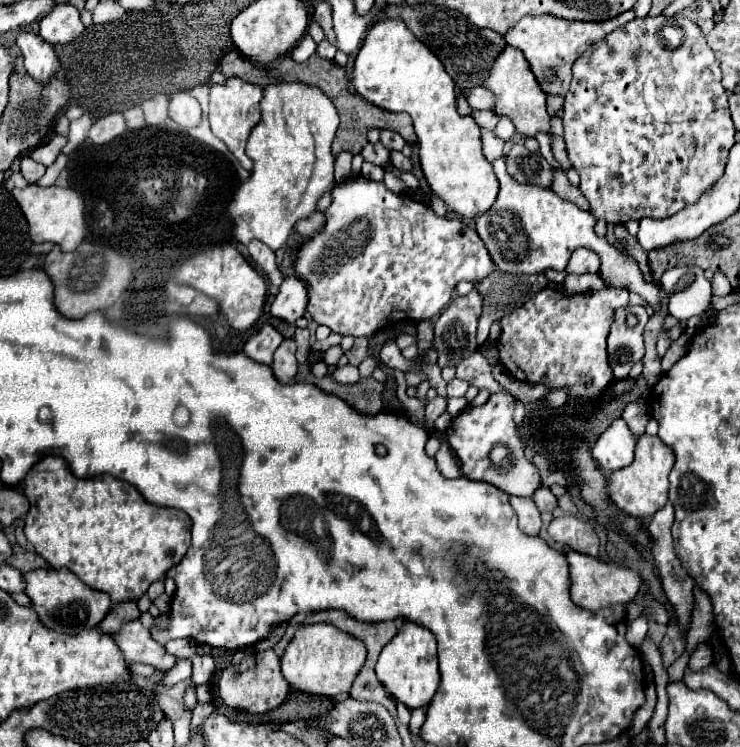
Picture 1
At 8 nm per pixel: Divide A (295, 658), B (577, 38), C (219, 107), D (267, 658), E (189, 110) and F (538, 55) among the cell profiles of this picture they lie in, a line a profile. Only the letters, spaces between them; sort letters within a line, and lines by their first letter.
A
B F
C
D
E

